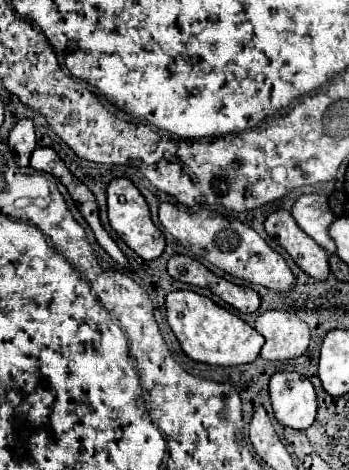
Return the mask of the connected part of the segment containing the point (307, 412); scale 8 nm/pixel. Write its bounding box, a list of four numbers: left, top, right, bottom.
[270,373,316,431]

